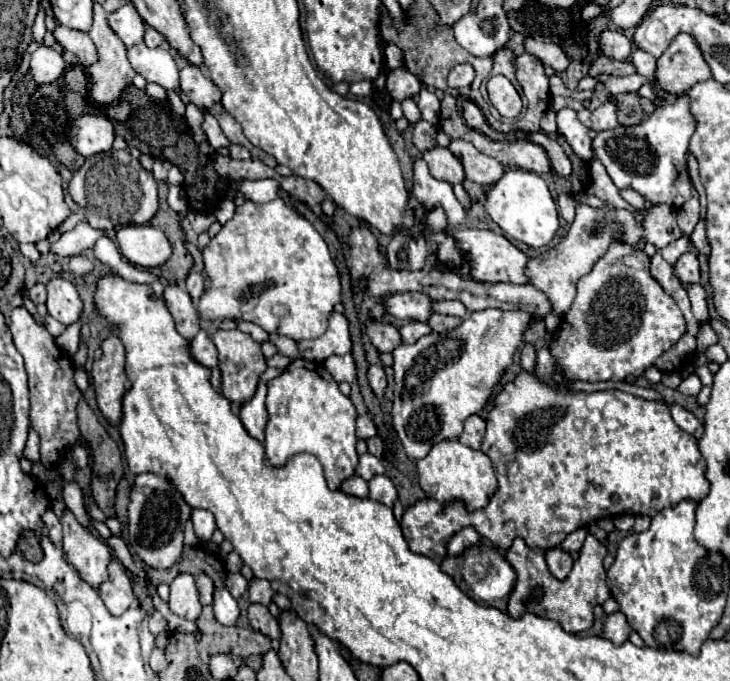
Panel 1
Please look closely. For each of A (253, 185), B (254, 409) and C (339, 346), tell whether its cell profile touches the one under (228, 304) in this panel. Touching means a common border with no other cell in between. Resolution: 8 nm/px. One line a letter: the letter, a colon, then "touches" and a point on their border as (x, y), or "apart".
A: touches (261, 202)
B: apart
C: touches (320, 334)

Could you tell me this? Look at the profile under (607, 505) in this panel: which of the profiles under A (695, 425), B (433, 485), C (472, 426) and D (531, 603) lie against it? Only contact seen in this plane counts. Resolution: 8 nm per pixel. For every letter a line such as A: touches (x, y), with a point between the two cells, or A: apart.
A: touches (680, 426)
B: touches (463, 503)
C: touches (483, 435)
D: touches (525, 544)

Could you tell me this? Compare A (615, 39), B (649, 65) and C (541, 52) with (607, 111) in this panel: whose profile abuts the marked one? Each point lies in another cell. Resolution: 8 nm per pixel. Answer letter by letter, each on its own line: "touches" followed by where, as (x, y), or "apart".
A: apart
B: apart
C: apart

